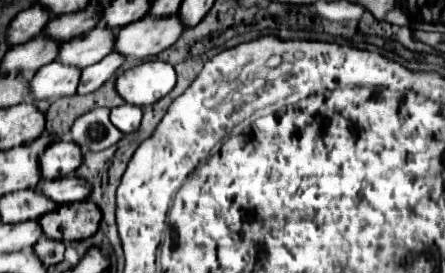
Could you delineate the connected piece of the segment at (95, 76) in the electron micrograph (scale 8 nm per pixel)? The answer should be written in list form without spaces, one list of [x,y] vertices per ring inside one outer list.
[[[112,52],[104,60],[100,60],[98,64],[86,66],[82,70],[78,92],[80,94],[90,94],[90,92],[98,90],[110,76],[114,76],[114,72],[124,64],[124,60],[126,60],[124,56],[118,56],[118,52]]]

